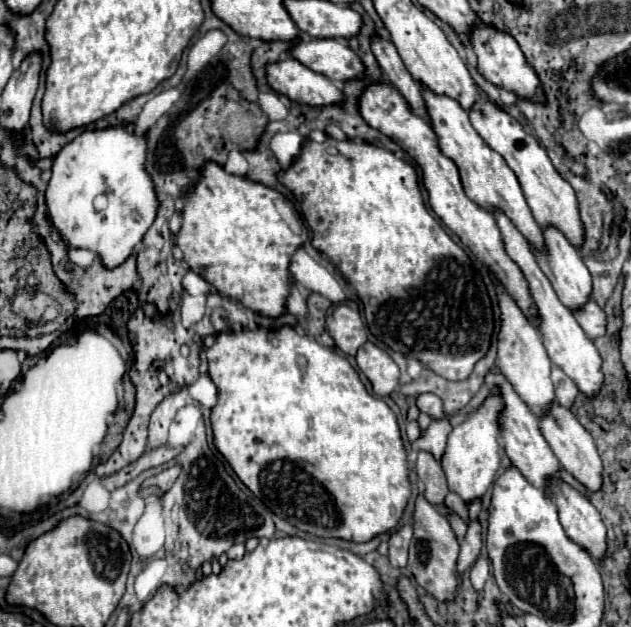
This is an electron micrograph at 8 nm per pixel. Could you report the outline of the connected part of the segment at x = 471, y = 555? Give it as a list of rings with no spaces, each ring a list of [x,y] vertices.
[[[473,520],[469,524],[465,540],[461,542],[461,554],[459,554],[459,560],[457,560],[459,572],[469,568],[477,560],[479,550],[481,550],[481,524],[479,524],[479,520]]]

